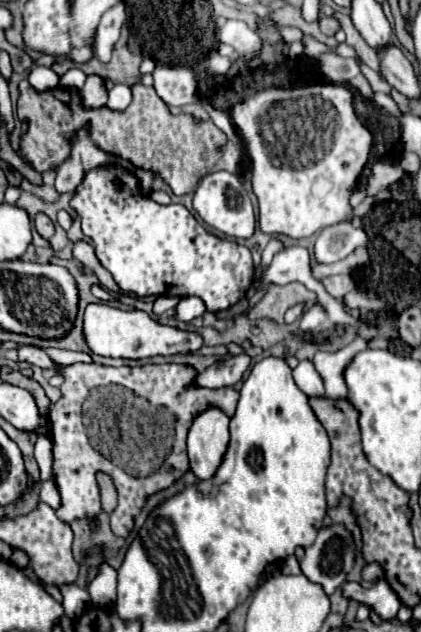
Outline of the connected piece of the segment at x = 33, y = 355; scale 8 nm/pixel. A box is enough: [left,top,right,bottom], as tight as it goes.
[18,346,54,368]

